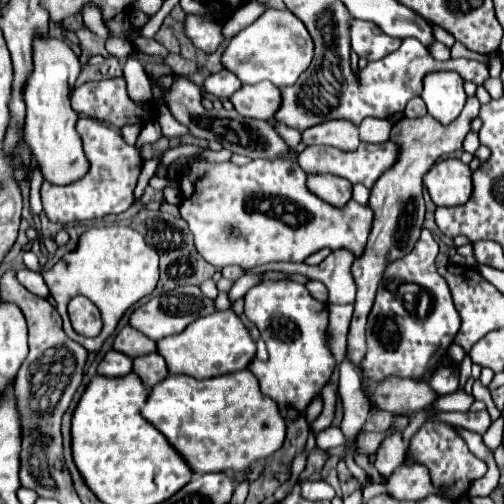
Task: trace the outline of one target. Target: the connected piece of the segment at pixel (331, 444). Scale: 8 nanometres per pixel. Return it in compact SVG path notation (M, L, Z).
M329 426L317 434L317 446L321 450L331 450L331 448L337 448L343 444L345 444L345 436L337 426Z

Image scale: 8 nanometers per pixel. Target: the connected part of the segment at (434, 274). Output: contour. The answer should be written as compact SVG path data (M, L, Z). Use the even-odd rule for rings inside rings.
M423 228L413 252L395 260L385 270L375 304L369 312L365 334L367 354L361 362L361 376L369 390L389 376L421 380L427 372L435 372L429 368L433 368L453 344L461 318L457 316L445 278L435 268L437 254L437 242L431 232Z

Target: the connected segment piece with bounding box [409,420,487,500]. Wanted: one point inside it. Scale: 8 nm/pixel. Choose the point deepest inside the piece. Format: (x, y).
(436, 445)

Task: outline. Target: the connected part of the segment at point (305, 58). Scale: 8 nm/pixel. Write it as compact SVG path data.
M267 8L251 26L241 30L231 38L223 64L227 70L239 76L243 84L259 84L263 80L273 82L277 88L287 88L297 82L297 78L309 68L313 60L313 40L303 26L303 22L293 16L287 8L275 10Z

